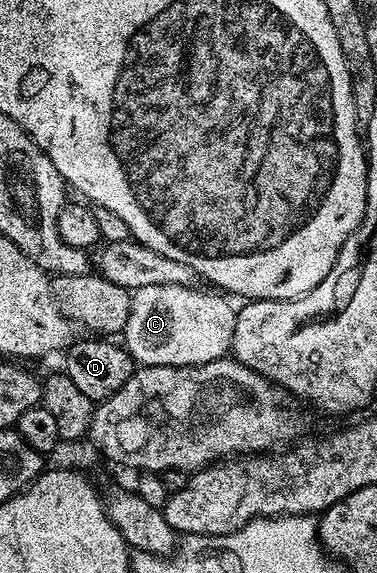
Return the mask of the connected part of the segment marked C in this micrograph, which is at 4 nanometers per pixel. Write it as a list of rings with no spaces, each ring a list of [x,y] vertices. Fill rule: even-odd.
[[[155,283],[153,287],[132,290],[131,315],[127,315],[123,344],[138,366],[202,365],[218,361],[232,350],[237,318],[234,302],[201,288]]]

